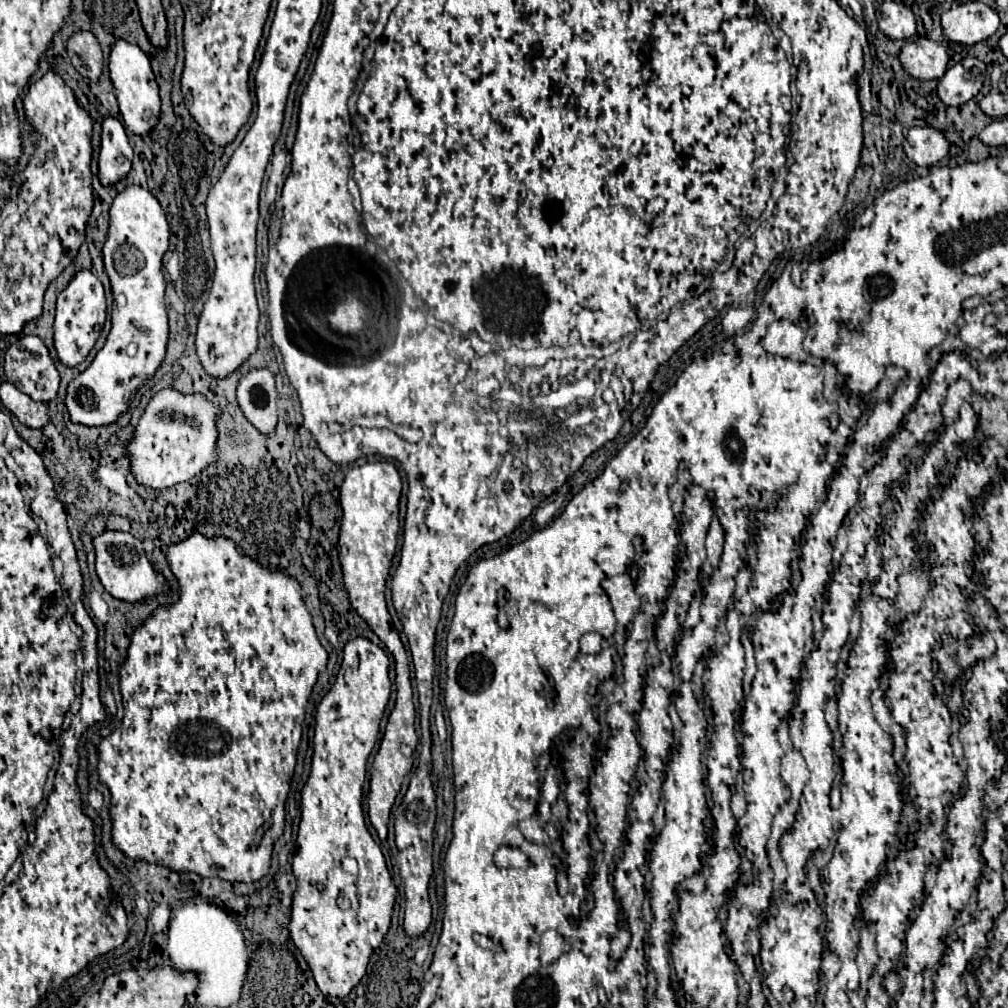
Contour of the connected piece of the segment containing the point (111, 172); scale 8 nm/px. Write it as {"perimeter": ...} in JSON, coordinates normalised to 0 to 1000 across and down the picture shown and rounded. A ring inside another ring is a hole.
{"perimeter":[[[104,117],[98,151],[98,179],[102,185],[112,185],[130,169],[132,147],[126,139],[124,127],[116,117]]]}

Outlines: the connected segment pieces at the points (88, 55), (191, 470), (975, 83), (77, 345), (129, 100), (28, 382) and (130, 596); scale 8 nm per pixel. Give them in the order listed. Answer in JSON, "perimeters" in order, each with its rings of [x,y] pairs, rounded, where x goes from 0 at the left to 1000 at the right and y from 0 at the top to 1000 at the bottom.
{"perimeters":[[[[76,32],[66,42],[66,54],[76,71],[90,81],[98,81],[102,71],[102,50],[90,32]]],[[[172,385],[156,389],[146,401],[132,437],[128,438],[130,468],[138,480],[150,484],[170,484],[176,478],[184,478],[197,470],[213,454],[213,413],[217,405],[205,399],[199,391],[178,391]]],[[[955,58],[932,79],[930,93],[941,105],[953,105],[967,97],[975,85],[979,67],[969,58]]],[[[80,268],[74,272],[74,276],[66,282],[66,286],[57,294],[57,312],[55,312],[55,347],[59,357],[64,363],[76,363],[80,361],[90,345],[94,343],[102,321],[104,321],[104,290],[102,282],[96,274],[92,274],[88,268]]],[[[118,40],[110,48],[108,73],[110,73],[110,79],[112,79],[116,99],[118,99],[118,109],[120,109],[120,115],[122,115],[126,127],[136,135],[148,133],[156,125],[158,115],[160,115],[158,85],[154,81],[154,73],[150,69],[148,58],[140,52],[138,46],[134,46],[126,40]]],[[[23,333],[9,343],[5,351],[5,373],[17,387],[29,391],[33,397],[49,399],[57,393],[59,387],[59,369],[49,353],[45,339],[39,333]]],[[[102,528],[92,536],[94,542],[94,565],[104,581],[104,585],[122,597],[142,597],[156,589],[162,589],[168,585],[168,579],[164,571],[154,563],[154,560],[148,556],[142,538],[132,534],[130,530],[122,528]]]]}

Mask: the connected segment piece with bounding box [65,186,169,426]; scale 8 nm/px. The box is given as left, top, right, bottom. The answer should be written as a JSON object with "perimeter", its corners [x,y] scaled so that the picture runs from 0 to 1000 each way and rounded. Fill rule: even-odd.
{"perimeter":[[[126,185],[112,198],[108,214],[108,232],[102,244],[104,270],[108,272],[112,294],[122,292],[126,302],[112,306],[112,323],[104,343],[96,349],[90,363],[70,377],[66,385],[64,401],[70,419],[82,423],[106,423],[116,419],[116,415],[126,409],[128,399],[124,395],[124,387],[128,379],[138,371],[152,373],[156,369],[164,355],[168,331],[164,274],[160,268],[160,258],[168,248],[168,222],[164,208],[148,188],[140,185]],[[130,339],[136,343],[132,353],[126,349]]]}

